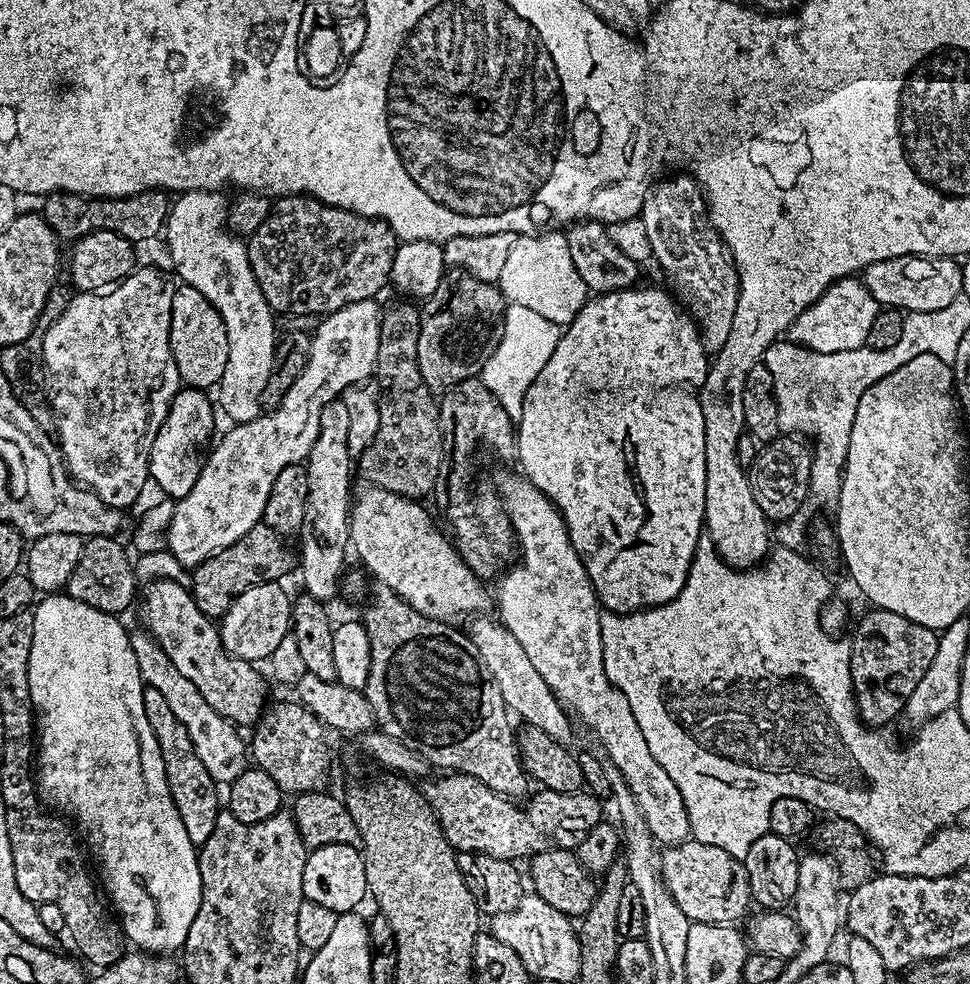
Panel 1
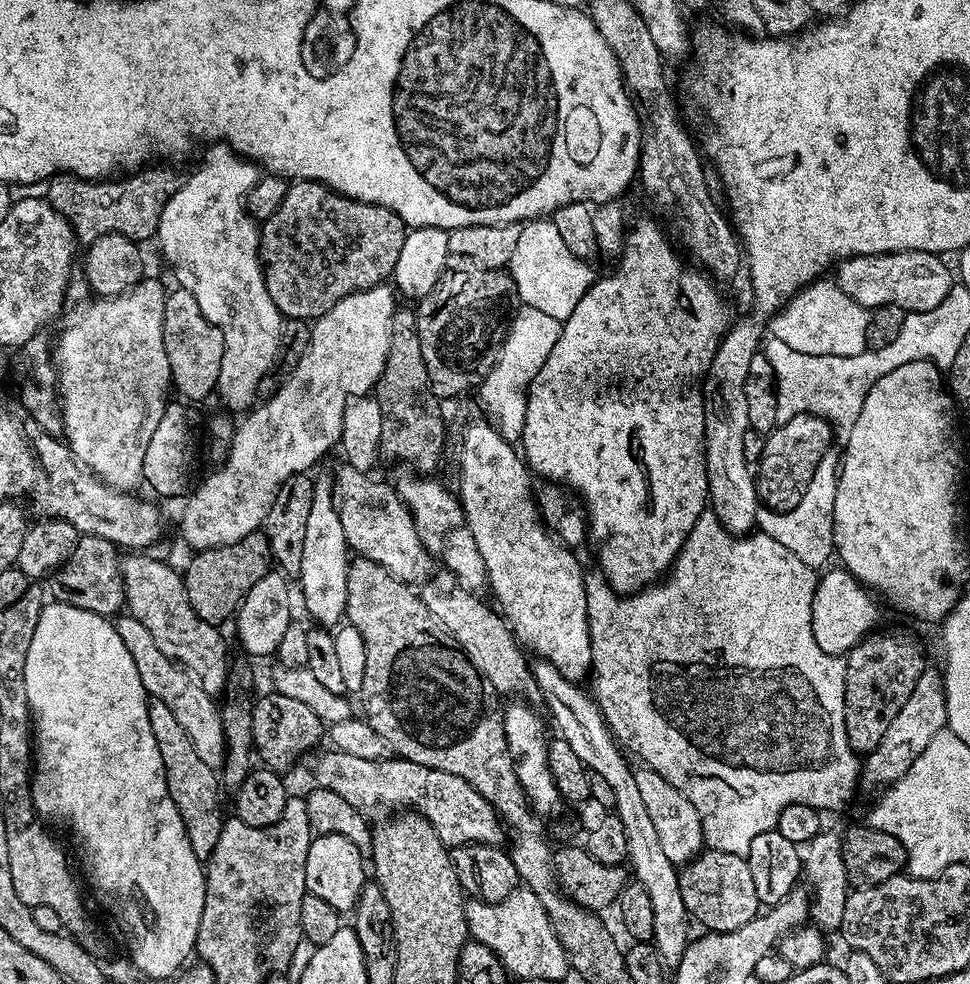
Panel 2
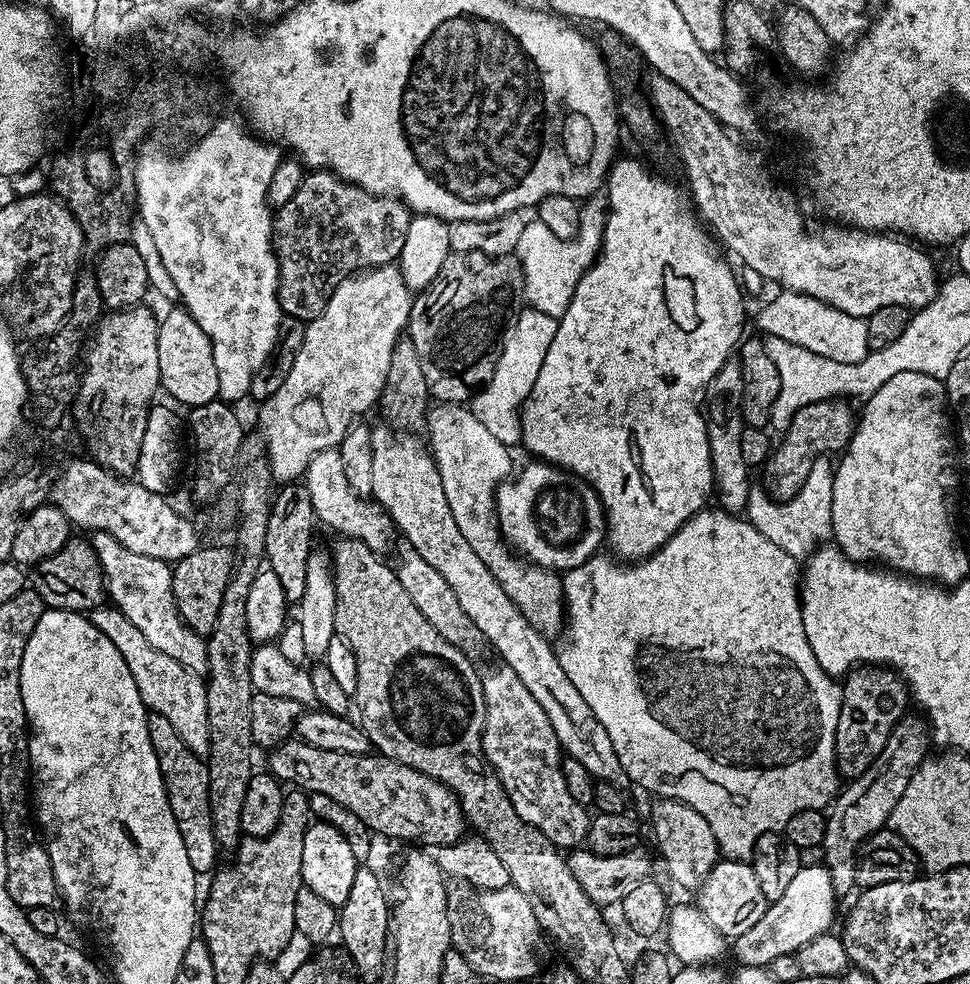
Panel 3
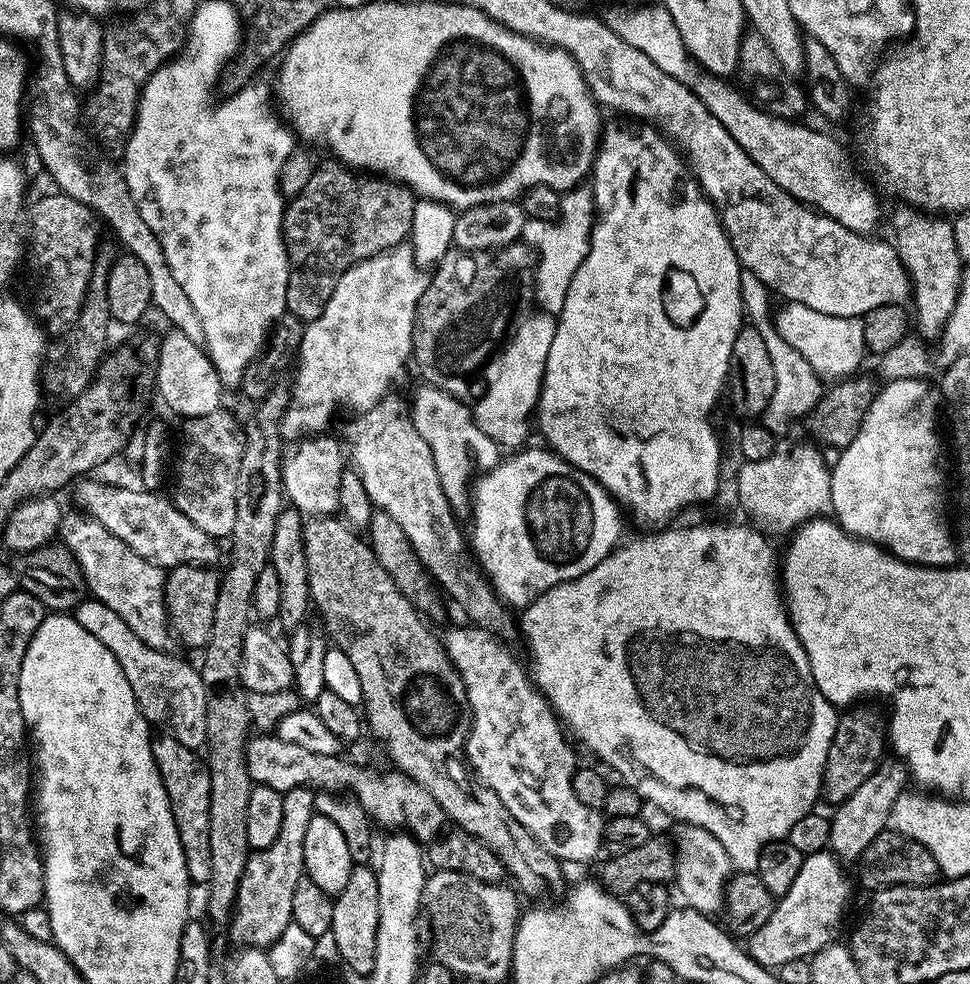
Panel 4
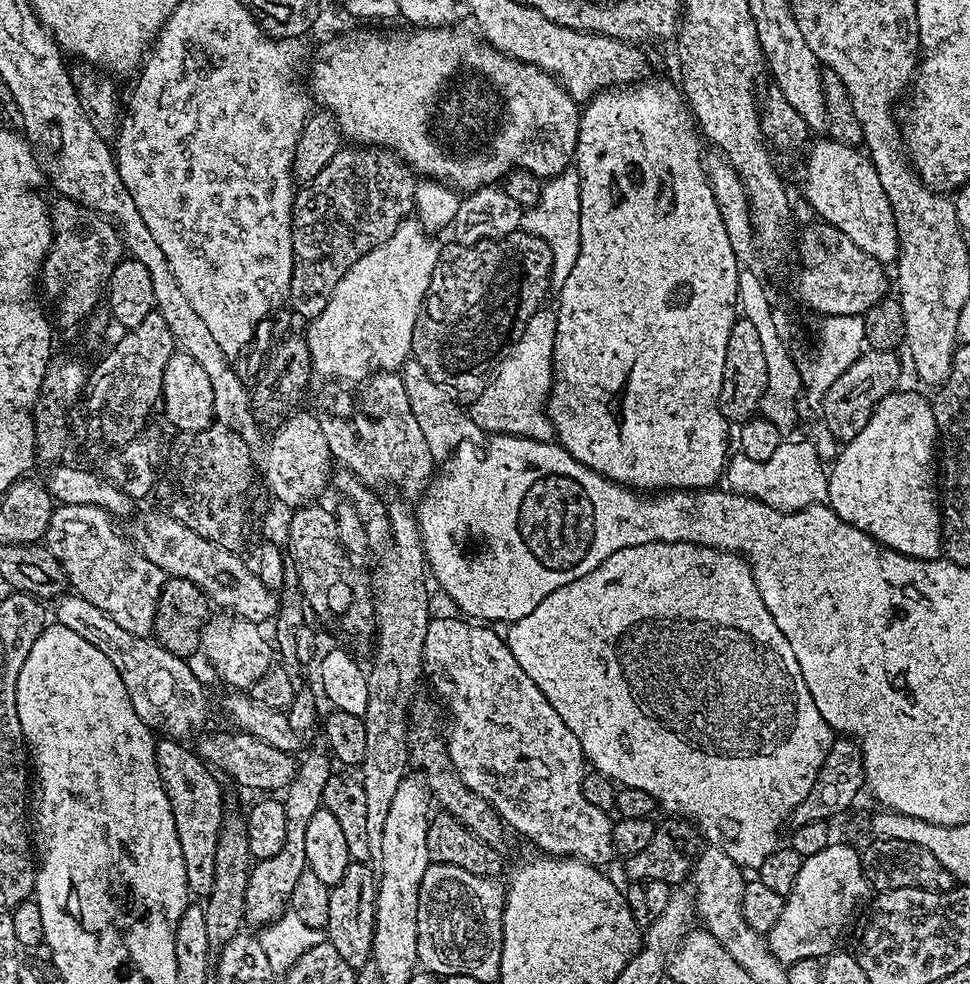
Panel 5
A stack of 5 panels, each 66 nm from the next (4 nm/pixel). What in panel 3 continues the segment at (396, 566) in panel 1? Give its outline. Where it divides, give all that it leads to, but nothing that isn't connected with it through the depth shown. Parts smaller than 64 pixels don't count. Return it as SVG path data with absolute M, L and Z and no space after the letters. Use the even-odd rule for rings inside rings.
M334 448L322 450L313 456L308 469L303 474L302 483L308 489L308 497L316 511L317 521L323 527L325 524L326 527L340 532L336 534L341 537L362 542L377 554L384 554L387 548L389 551L394 540L392 519L384 511L383 505L376 500L358 497L354 494L354 490L350 490L346 482L346 474L342 471L342 454L339 450Z

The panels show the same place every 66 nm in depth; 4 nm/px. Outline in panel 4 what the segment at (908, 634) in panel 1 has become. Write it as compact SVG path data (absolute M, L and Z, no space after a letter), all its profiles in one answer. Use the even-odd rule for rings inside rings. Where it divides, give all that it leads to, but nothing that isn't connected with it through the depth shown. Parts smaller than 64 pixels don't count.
M852 706L837 719L834 738L828 747L826 754L826 766L824 767L823 799L827 799L832 806L840 805L852 794L858 786L874 774L875 770L885 759L886 753L886 724L880 721L876 712L871 712L864 706Z

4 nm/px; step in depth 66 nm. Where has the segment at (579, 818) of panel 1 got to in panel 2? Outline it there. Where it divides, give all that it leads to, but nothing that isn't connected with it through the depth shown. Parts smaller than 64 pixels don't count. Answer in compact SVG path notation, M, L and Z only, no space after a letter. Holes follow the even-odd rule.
M333 748L326 749L314 762L312 772L317 787L333 790L341 795L355 809L370 820L387 819L393 812L401 808L415 810L427 818L433 830L445 847L460 848L466 844L501 845L506 838L506 832L500 823L500 817L492 804L484 798L464 778L449 774L433 767L420 766L418 763L402 760L397 756L387 756L382 760L357 758L354 754L346 754Z

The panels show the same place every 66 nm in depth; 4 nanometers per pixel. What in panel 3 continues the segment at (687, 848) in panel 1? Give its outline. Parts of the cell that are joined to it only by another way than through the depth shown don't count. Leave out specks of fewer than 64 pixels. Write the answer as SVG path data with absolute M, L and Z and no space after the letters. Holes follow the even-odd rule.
M717 859L716 865L706 874L706 878L695 889L694 903L702 910L702 914L729 941L734 941L746 930L757 925L758 920L766 914L770 901L758 886L758 877L755 876L751 863L743 860Z

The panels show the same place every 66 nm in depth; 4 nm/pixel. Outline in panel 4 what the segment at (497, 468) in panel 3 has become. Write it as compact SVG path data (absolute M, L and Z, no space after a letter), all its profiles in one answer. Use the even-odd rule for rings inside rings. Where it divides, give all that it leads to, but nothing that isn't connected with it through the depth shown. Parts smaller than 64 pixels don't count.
M427 382L421 383L421 388L410 397L410 413L414 426L417 427L419 434L430 446L430 451L434 456L435 469L438 470L439 481L442 484L442 491L449 500L449 506L456 514L467 513L470 508L470 485L473 483L472 476L472 456L481 464L481 469L487 470L495 468L502 459L501 449L478 426L472 417L471 407L465 401L456 400L450 394L446 394L440 388L435 388Z

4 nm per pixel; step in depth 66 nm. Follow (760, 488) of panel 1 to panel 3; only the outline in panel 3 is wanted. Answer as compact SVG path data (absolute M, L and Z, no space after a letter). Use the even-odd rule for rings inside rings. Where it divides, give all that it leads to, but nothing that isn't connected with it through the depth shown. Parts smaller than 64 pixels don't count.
M845 399L823 400L800 407L792 415L791 422L783 431L784 440L777 443L773 452L763 465L764 480L762 486L771 498L786 502L793 500L802 488L803 482L809 477L813 462L826 453L842 452L848 447L855 432L855 411L852 412Z

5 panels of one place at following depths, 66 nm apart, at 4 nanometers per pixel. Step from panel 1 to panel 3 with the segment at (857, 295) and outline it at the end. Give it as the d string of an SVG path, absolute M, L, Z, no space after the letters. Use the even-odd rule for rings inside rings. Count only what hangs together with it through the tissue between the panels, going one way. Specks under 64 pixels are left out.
M782 290L758 314L758 326L763 335L774 336L791 345L802 346L820 357L830 358L834 362L860 362L869 355L866 338L867 319L846 314L836 307L801 292Z

